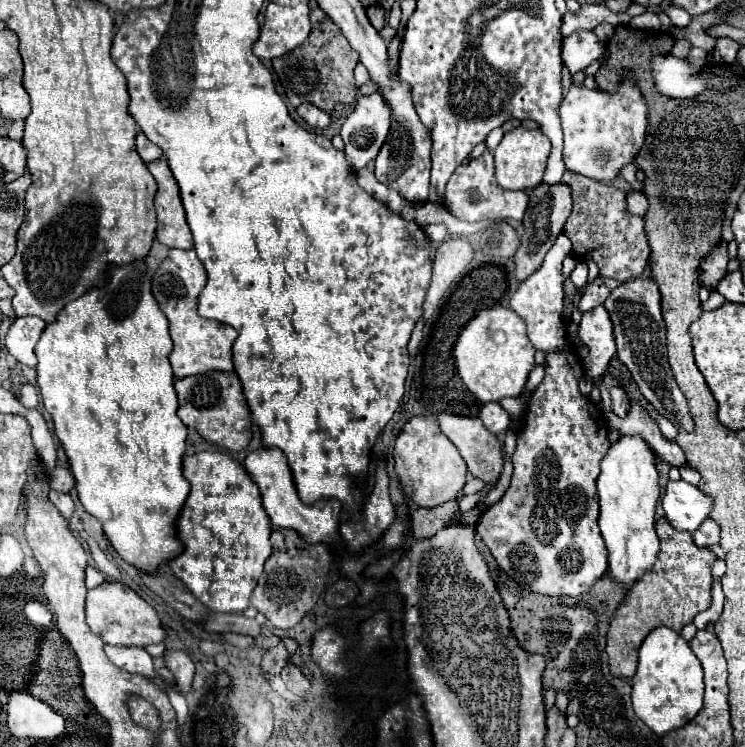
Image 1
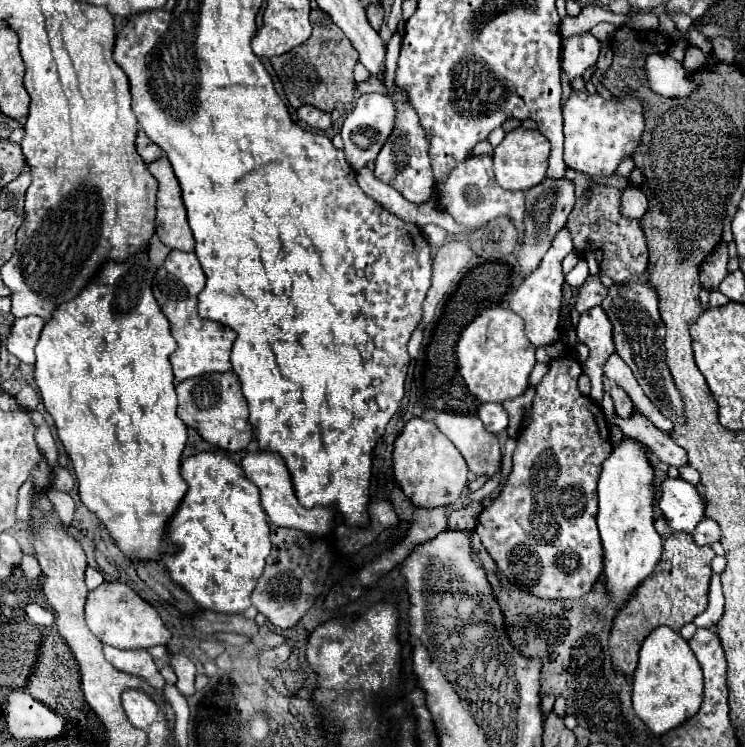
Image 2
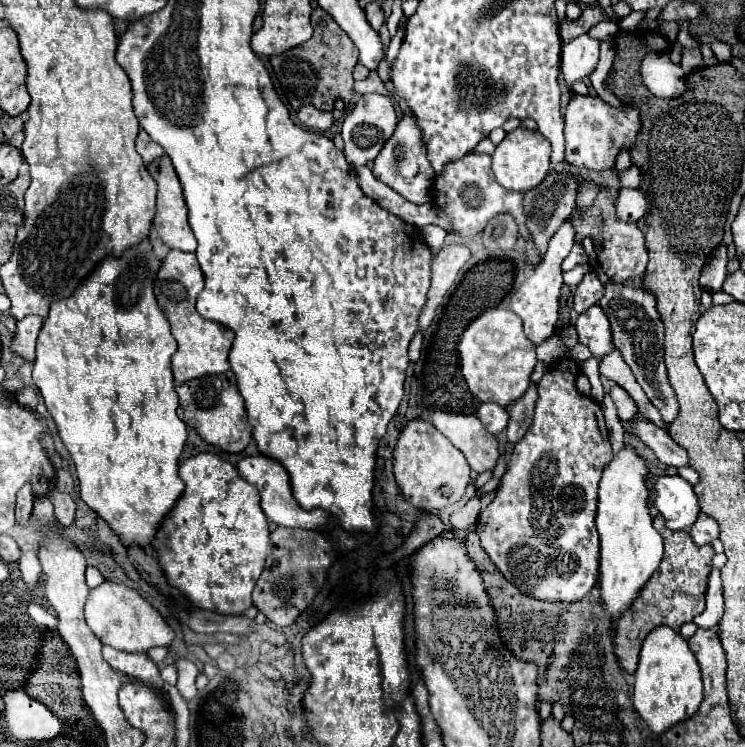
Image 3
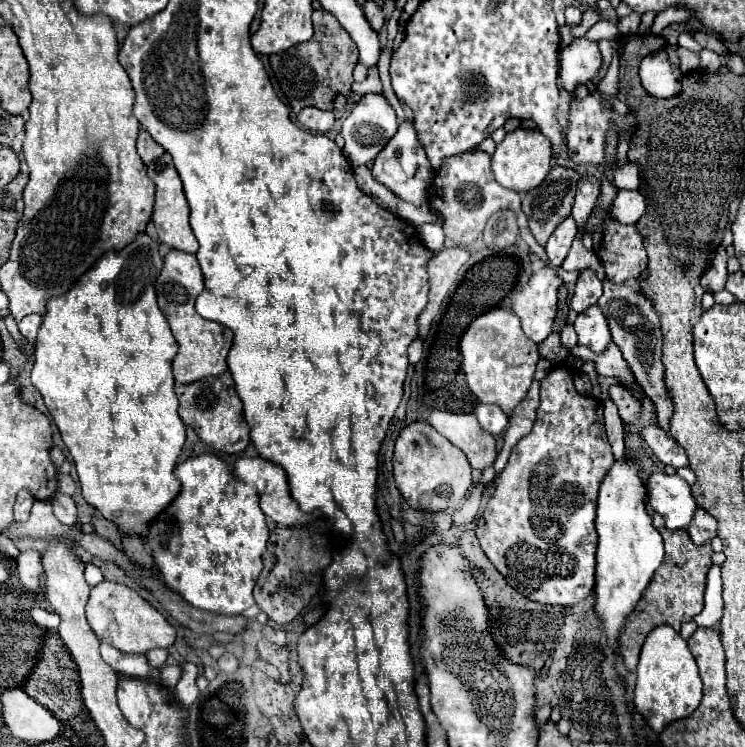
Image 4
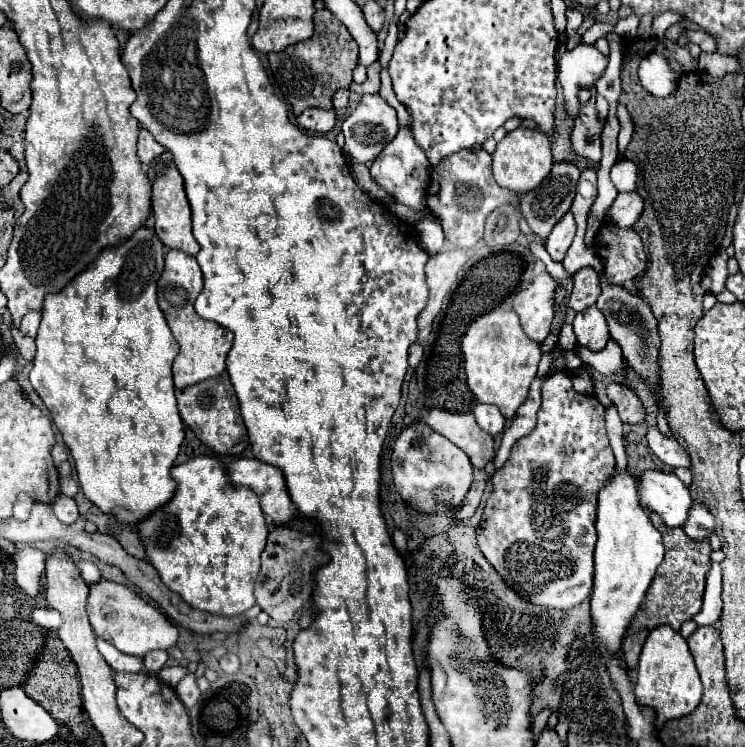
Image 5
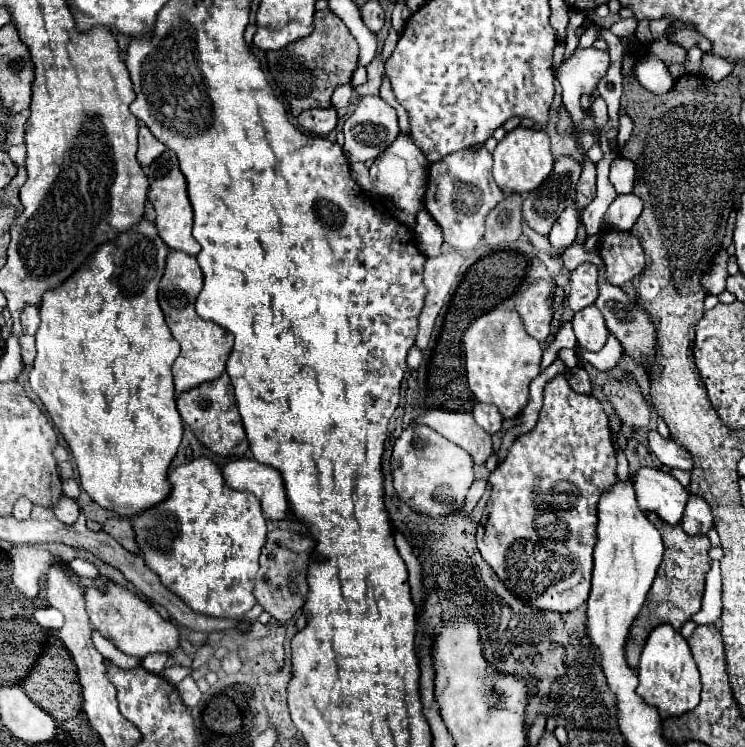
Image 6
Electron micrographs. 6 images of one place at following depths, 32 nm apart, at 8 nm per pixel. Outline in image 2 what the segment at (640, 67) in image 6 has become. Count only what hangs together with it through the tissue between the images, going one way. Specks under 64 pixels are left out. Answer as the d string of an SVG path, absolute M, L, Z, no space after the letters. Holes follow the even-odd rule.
M650 54L644 64L648 86L666 98L682 98L696 90L684 66L672 60L668 54Z

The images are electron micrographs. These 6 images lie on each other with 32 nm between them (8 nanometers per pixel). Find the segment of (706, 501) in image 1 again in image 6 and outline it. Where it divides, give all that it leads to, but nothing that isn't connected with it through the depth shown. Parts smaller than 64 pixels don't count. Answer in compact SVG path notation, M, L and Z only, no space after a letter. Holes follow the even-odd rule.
M640 468L632 476L632 486L642 512L656 512L664 522L678 524L688 500L688 490L670 474L656 468Z

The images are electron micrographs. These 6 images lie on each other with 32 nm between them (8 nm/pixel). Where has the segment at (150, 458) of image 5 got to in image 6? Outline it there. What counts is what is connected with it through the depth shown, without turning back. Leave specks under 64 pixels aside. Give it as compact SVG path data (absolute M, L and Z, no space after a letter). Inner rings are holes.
M140 218L132 228L128 228L128 232L120 232L108 244L100 244L100 248L68 280L64 280L64 284L60 284L60 288L48 290L42 296L42 304L40 304L40 328L36 332L36 350L38 352L36 352L32 372L30 372L30 388L42 400L42 404L46 406L46 410L50 414L50 420L54 422L54 426L60 430L60 434L68 442L70 452L72 452L78 472L80 472L82 488L102 508L108 508L108 510L112 510L120 516L126 516L126 518L132 518L132 516L144 512L146 508L162 502L168 496L170 484L166 480L166 470L180 446L182 432L184 432L182 420L180 420L180 414L178 414L176 402L174 402L174 384L172 384L172 372L170 372L174 360L178 358L180 346L174 340L174 336L170 336L170 330L164 322L164 314L158 306L158 282L164 274L166 258L168 258L168 246L164 244L164 240L160 240L156 224L148 222L148 218Z

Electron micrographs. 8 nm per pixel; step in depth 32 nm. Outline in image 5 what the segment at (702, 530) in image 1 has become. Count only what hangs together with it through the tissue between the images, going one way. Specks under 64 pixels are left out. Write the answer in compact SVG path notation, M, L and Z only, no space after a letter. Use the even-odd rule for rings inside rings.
M694 500L692 508L690 508L690 514L688 514L688 520L682 528L694 540L708 538L710 532L714 532L714 516L708 512L706 504Z

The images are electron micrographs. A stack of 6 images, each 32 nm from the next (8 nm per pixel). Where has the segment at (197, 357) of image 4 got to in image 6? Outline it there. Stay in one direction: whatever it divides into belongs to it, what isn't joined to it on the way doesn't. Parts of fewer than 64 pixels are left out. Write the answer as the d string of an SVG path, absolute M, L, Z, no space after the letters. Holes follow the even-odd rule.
M170 252L166 260L166 272L160 280L160 290L158 290L158 302L160 308L166 316L166 324L172 332L172 336L180 344L180 356L176 358L172 366L174 374L174 386L176 394L188 392L204 382L210 382L218 378L226 370L226 360L232 352L234 346L234 336L220 328L214 322L202 320L196 310L194 310L194 300L198 292L202 290L202 272L194 256L184 254L184 252Z

